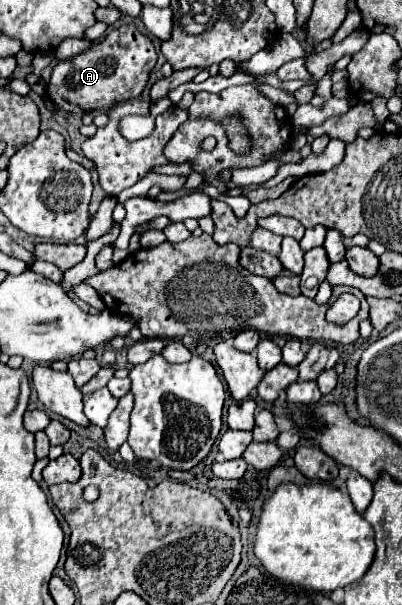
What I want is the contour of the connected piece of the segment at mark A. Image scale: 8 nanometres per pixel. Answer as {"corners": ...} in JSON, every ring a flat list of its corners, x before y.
{"corners":[[134,23,122,25,108,33,88,53,82,53,68,61,60,61,52,71,48,95,54,105,64,113,86,115,92,111,106,111,128,99,140,97,140,93,148,85,154,65,156,51,150,37,142,35]]}

